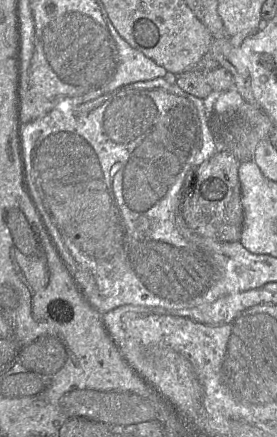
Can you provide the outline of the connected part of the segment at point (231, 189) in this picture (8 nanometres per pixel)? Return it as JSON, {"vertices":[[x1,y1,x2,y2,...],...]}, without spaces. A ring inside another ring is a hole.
{"vertices":[[219,150,195,171,180,203,182,216,192,231,218,242,239,242,244,224,241,185,238,175,240,164,241,162,233,154]]}

